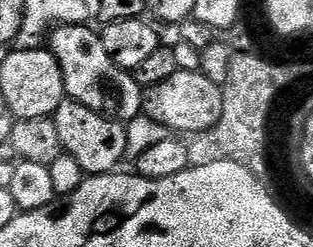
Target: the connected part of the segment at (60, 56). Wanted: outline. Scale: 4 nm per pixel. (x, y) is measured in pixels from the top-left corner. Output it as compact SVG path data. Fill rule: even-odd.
M59 24L50 31L49 49L63 73L63 94L70 101L107 116L115 116L119 110L122 121L131 121L142 113L145 97L129 75L115 70L116 59L104 48L102 37L91 29L90 25Z

